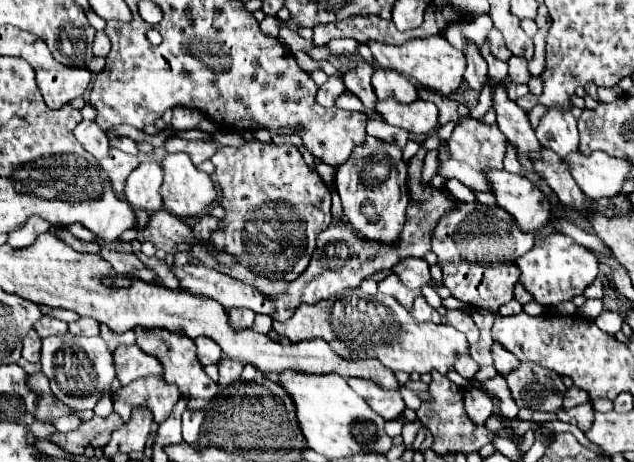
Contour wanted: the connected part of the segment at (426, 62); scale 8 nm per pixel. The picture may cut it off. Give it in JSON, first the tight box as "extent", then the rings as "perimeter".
{"extent":[367,34,465,96],"perimeter":[[[435,34],[429,38],[413,38],[413,40],[405,42],[403,46],[383,44],[377,40],[369,42],[367,46],[371,48],[371,54],[381,68],[397,70],[399,74],[405,74],[407,78],[415,78],[419,84],[429,86],[431,90],[435,90],[443,96],[451,96],[453,92],[457,92],[461,82],[463,82],[465,56],[461,50],[453,48],[441,34]]]}

